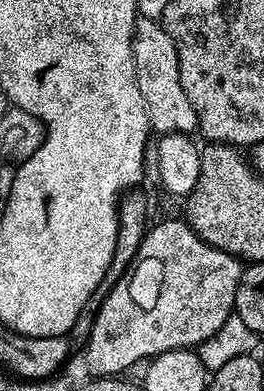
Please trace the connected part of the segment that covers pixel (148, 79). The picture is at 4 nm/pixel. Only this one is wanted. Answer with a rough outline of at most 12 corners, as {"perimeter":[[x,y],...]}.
{"perimeter":[[137,16],[132,54],[157,134],[197,132],[178,51]]}

